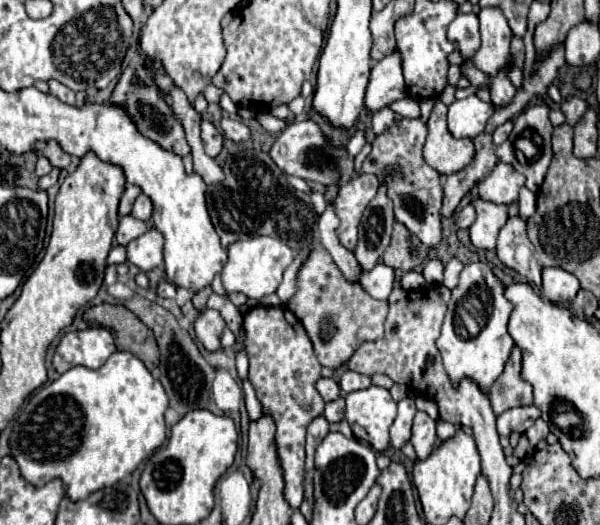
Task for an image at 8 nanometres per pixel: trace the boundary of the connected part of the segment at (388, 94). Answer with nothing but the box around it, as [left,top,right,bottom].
[364,50,406,112]

